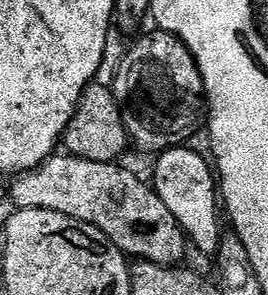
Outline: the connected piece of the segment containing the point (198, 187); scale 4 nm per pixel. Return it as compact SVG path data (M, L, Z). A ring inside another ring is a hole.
M184 145L162 152L156 158L158 161L151 184L161 201L168 206L169 213L177 218L188 242L192 242L207 257L213 257L220 247L220 237L223 234L216 211L219 209L217 179L210 162L189 148L190 146Z

